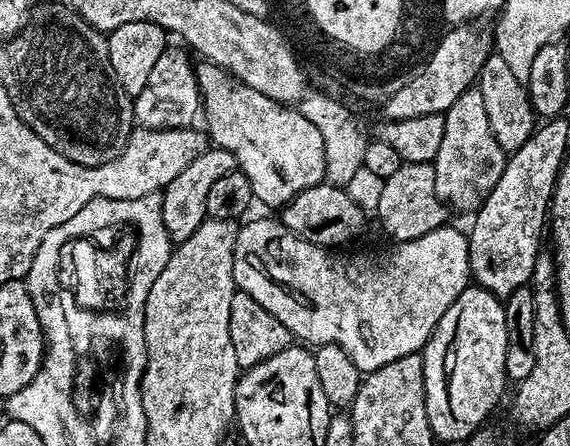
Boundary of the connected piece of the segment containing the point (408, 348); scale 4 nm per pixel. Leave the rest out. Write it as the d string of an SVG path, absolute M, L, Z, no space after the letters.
M260 217L257 221L247 221L245 220L240 225L240 234L234 247L234 279L237 290L250 295L263 309L270 311L270 315L274 315L274 319L278 319L278 323L282 323L292 332L293 338L304 343L311 343L316 347L322 345L342 347L342 351L346 351L346 355L350 355L350 359L354 359L354 363L364 375L373 373L374 370L386 363L394 363L394 359L402 359L402 355L420 353L424 344L430 339L438 319L442 319L442 315L446 315L446 307L450 307L450 303L454 303L454 299L458 295L462 295L462 291L470 284L470 255L468 254L468 239L465 230L463 228L461 230L451 229L451 224L448 223L439 225L434 231L413 241L393 244L391 246L393 249L389 253L356 253L353 255L352 261L347 261L344 257L331 257L328 254L331 252L325 246L315 245L294 235L294 231L287 229L279 219L272 218L271 221L268 217Z

